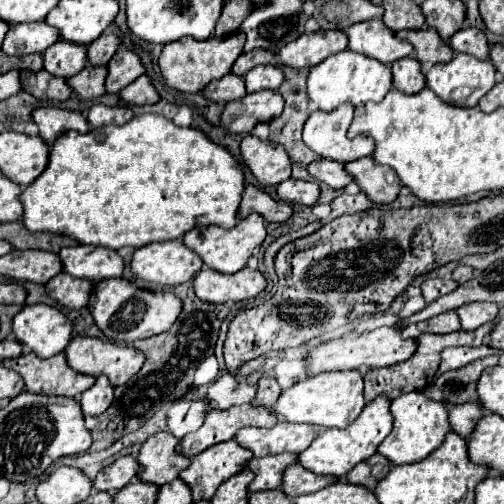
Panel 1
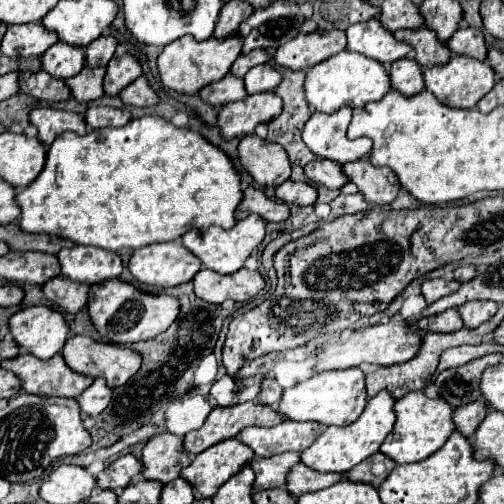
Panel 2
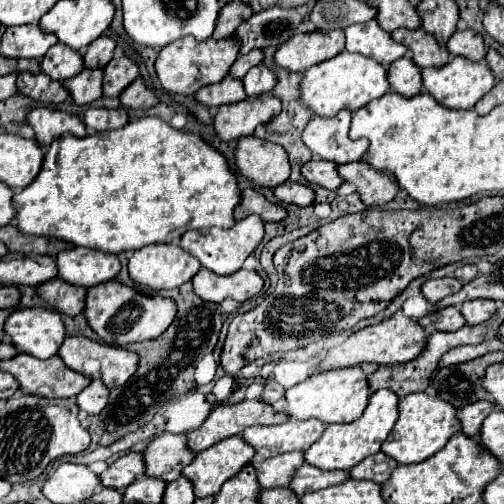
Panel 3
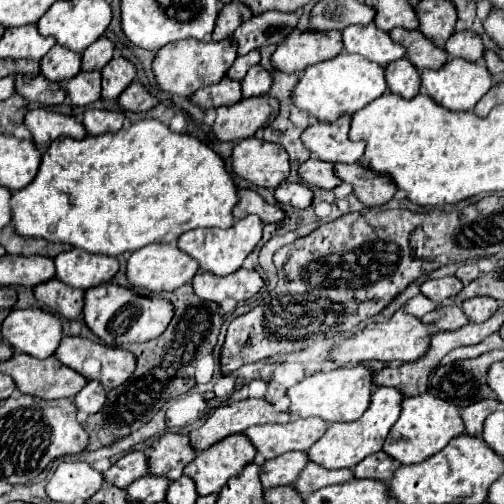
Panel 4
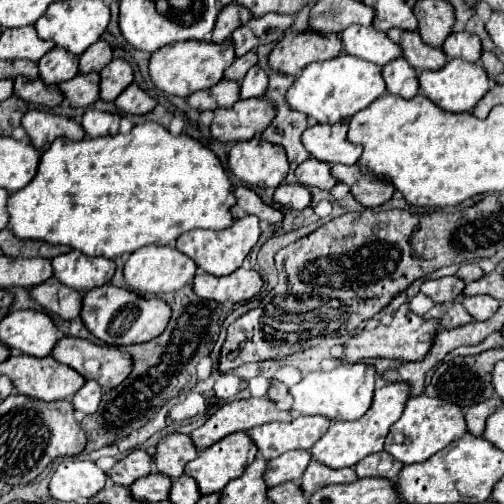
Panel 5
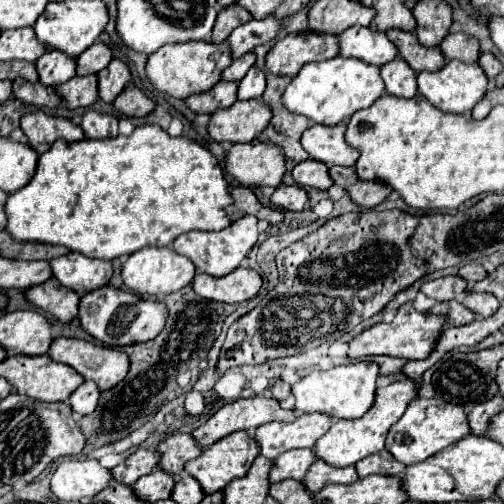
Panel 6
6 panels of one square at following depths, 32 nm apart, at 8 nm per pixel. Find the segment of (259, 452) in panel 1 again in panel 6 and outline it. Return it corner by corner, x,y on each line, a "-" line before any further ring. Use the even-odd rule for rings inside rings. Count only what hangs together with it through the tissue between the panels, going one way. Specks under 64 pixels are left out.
312,412
312,414
304,414
304,416
298,416
294,422
268,422
268,424
262,424
260,428
254,430
254,438
256,442
260,444
260,452
262,456
266,458
276,458
280,456
282,452
286,450
292,450
292,448
312,448
316,444
316,440
320,436
324,436
328,432
328,428
332,426
332,416
324,416
324,412

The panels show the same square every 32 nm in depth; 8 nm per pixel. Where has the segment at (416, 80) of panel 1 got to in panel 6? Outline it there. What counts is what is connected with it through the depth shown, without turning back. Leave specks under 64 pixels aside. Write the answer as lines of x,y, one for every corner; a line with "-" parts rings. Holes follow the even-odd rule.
398,56
396,60
380,68
380,76
386,84
386,92
398,98
412,98
416,94
416,74
414,70

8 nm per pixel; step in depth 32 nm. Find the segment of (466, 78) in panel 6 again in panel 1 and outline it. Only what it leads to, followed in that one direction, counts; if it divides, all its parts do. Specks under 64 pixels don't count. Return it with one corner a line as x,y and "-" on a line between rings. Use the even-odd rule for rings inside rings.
456,54
446,64
436,64
426,72
426,86
436,96
452,106
476,106
478,100
496,84
496,70
490,60
476,60
470,54

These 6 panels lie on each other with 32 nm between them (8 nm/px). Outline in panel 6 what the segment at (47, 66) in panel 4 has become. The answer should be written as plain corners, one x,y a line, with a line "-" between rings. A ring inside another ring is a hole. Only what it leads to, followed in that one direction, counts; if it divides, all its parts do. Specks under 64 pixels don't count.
48,50
36,60
36,70
40,76
40,84
56,88
76,74
76,60
68,58
64,52

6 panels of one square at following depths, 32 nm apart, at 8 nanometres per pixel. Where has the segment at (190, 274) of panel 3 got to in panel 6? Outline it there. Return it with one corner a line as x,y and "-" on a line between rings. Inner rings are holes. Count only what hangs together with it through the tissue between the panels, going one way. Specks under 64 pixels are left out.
142,248
134,254
128,256
128,260
122,266
122,282
128,290
140,294
140,296
156,296
162,298
166,294
172,294
180,288
184,288
186,284
190,284
194,278
194,264
172,252
170,248

